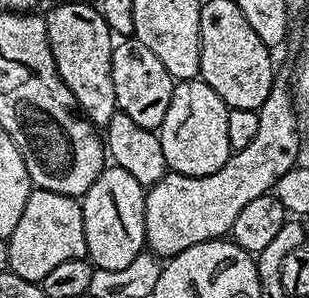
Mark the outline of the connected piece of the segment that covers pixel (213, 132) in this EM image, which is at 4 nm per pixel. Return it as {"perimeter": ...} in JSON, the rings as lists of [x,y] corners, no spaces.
{"perimeter":[[[201,79],[178,81],[173,90],[173,98],[169,98],[169,111],[165,114],[165,122],[157,130],[161,150],[165,150],[165,162],[172,172],[180,172],[186,176],[204,176],[213,174],[225,166],[231,156],[229,146],[229,114],[225,101],[218,96],[206,82]]]}

